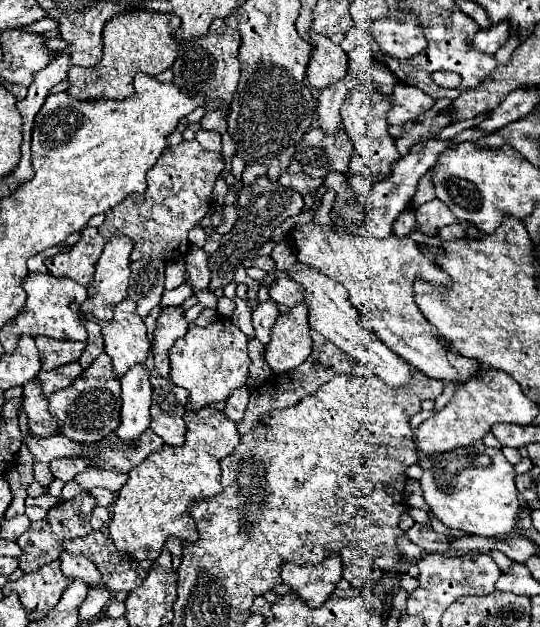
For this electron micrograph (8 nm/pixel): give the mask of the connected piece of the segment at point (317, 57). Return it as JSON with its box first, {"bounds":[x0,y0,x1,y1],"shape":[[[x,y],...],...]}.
{"bounds":[306,29,348,91],"shape":[[[308,29],[308,35],[312,39],[314,51],[306,69],[306,79],[312,89],[320,91],[346,75],[348,55],[340,45],[332,43],[328,37],[316,33],[314,29]]]}

